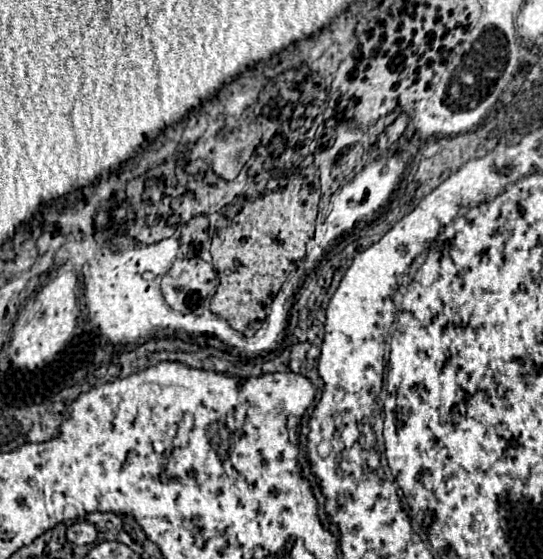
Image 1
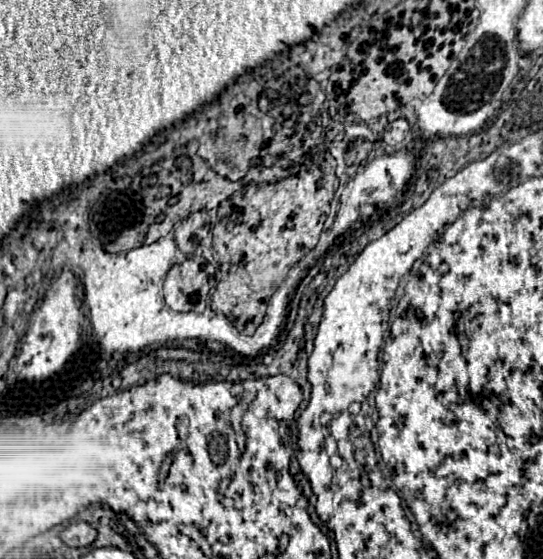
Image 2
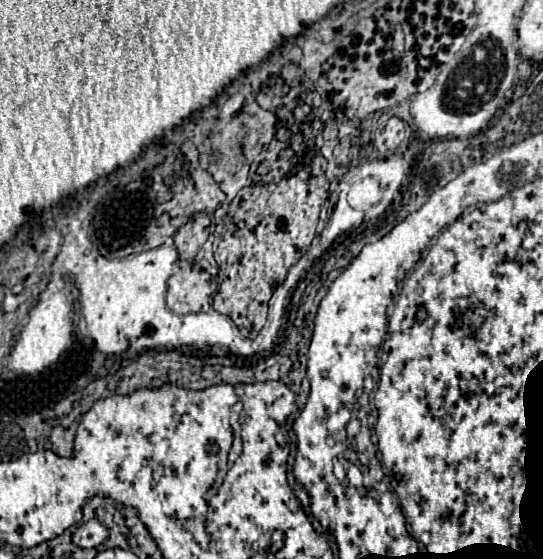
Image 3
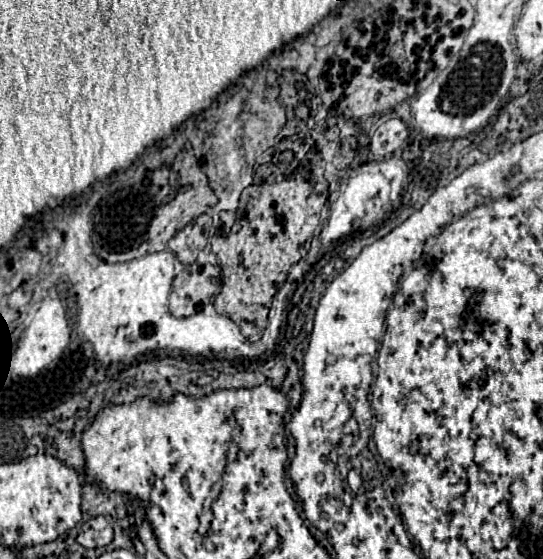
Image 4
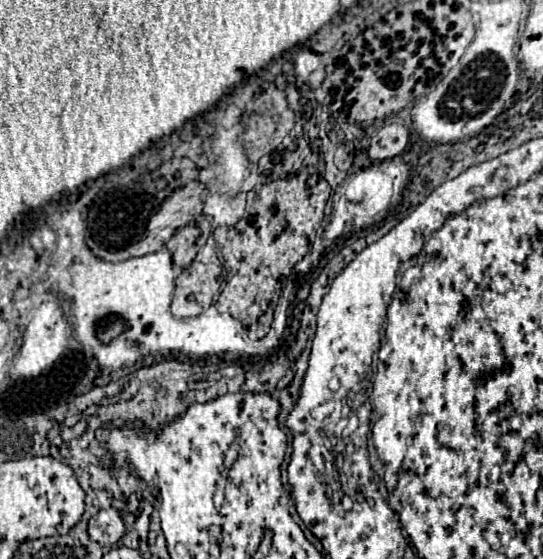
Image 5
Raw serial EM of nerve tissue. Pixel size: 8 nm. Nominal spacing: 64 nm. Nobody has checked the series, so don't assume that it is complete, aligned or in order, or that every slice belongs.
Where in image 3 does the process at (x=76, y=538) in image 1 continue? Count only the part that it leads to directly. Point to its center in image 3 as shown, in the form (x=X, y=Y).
(x=90, y=535)

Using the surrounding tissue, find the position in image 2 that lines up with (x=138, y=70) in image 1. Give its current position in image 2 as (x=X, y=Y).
(x=140, y=74)

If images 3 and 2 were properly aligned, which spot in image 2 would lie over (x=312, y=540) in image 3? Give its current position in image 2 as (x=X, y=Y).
(x=310, y=541)

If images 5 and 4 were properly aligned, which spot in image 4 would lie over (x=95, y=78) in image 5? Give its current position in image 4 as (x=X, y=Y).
(x=101, y=75)

